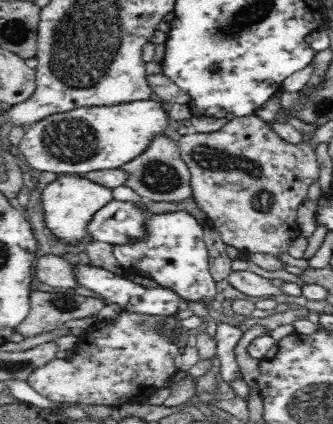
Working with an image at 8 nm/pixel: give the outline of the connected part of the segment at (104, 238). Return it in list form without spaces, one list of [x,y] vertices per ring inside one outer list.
[[[112,200],[96,211],[88,221],[92,239],[112,246],[130,244],[145,236],[145,221],[152,215],[137,205],[139,202]]]

